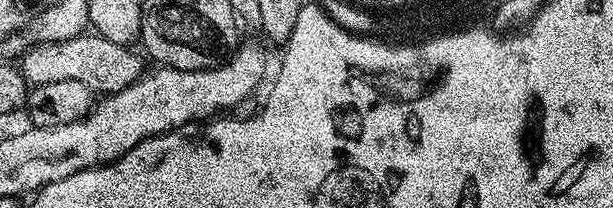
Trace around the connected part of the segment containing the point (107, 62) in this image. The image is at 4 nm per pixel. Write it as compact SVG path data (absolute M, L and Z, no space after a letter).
M77 34L69 40L49 44L37 43L32 47L29 47L18 60L21 74L32 86L69 80L82 82L82 86L92 89L93 93L107 94L130 86L146 72L146 67L144 68L143 62L140 61L139 51L131 52L131 47L110 42L95 34Z

